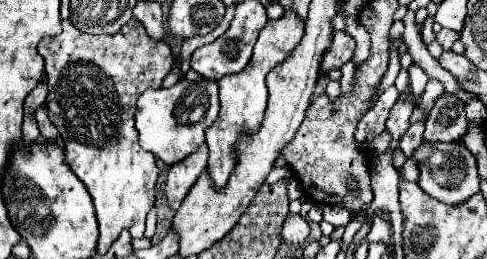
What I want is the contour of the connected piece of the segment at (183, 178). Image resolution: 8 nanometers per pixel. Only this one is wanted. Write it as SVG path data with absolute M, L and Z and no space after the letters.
M204 143L192 155L184 157L180 163L174 163L170 167L164 191L166 191L168 203L174 211L180 207L180 203L184 201L190 187L196 183L200 173L206 169L206 161L208 161L208 147Z

